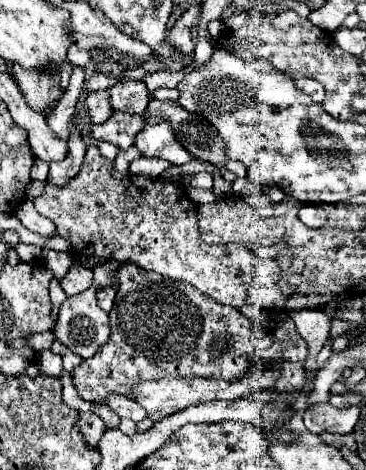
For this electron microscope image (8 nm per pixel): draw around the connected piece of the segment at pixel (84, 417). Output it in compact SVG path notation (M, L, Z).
M80 412L76 426L80 428L90 446L98 446L98 440L104 434L104 422L100 420L100 416L96 416L94 412Z

